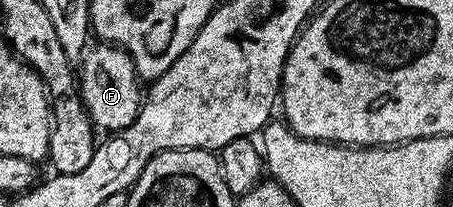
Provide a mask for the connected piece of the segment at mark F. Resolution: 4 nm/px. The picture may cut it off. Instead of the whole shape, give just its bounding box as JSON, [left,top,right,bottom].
[79,45,143,134]

